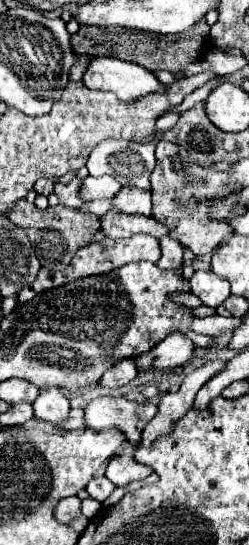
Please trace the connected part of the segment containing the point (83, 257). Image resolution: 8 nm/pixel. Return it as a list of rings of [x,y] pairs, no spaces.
[[[136,234],[136,236],[128,238],[128,240],[110,240],[110,238],[104,238],[102,242],[92,242],[92,244],[84,246],[84,248],[80,248],[80,250],[76,252],[72,264],[70,264],[66,270],[56,272],[56,270],[40,268],[36,280],[34,280],[30,286],[22,288],[22,292],[18,294],[16,306],[32,300],[32,292],[40,294],[40,292],[44,292],[44,290],[52,290],[52,288],[56,288],[56,286],[70,284],[70,282],[80,280],[80,278],[86,278],[86,276],[106,274],[106,272],[116,270],[116,268],[120,268],[120,266],[124,266],[124,264],[128,264],[128,262],[140,262],[140,260],[148,260],[148,262],[154,262],[154,264],[160,260],[160,244],[158,244],[156,238],[146,236],[146,234]]]

